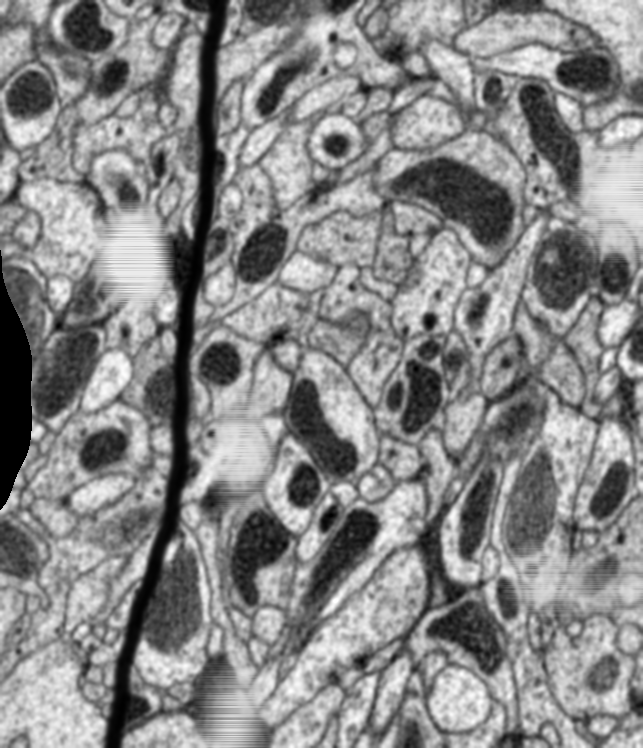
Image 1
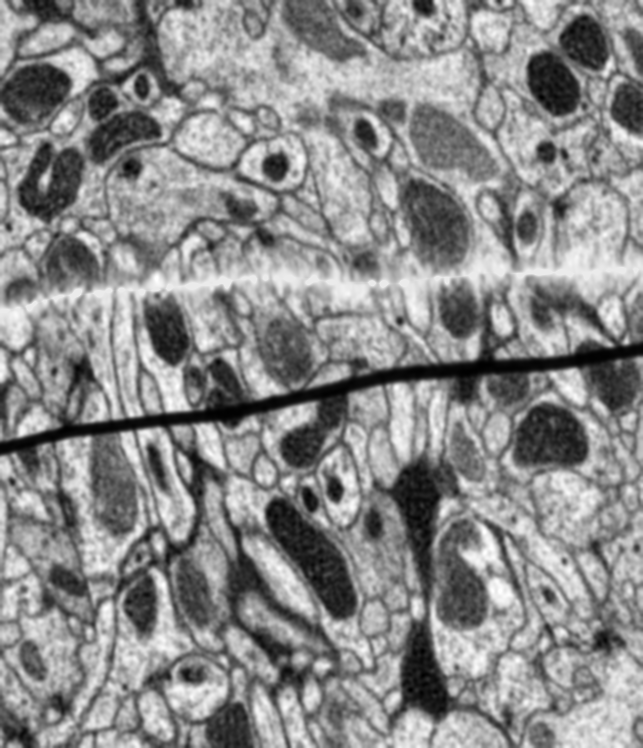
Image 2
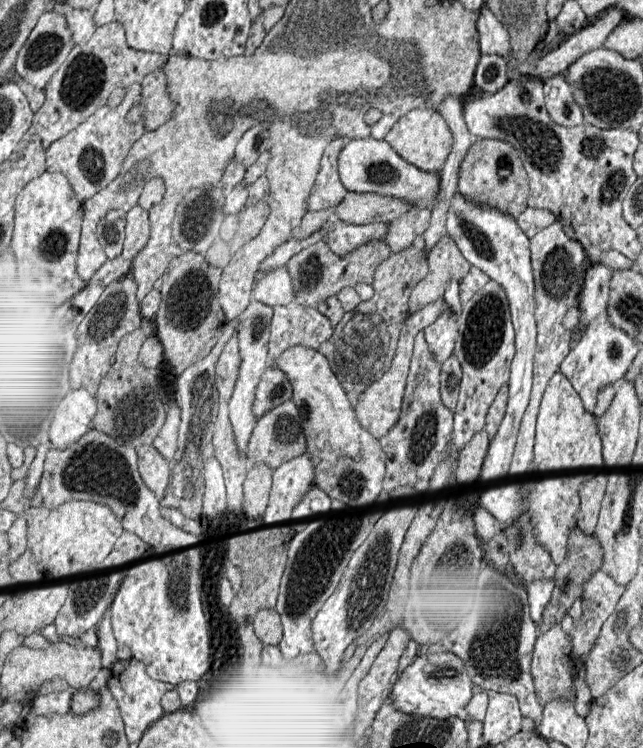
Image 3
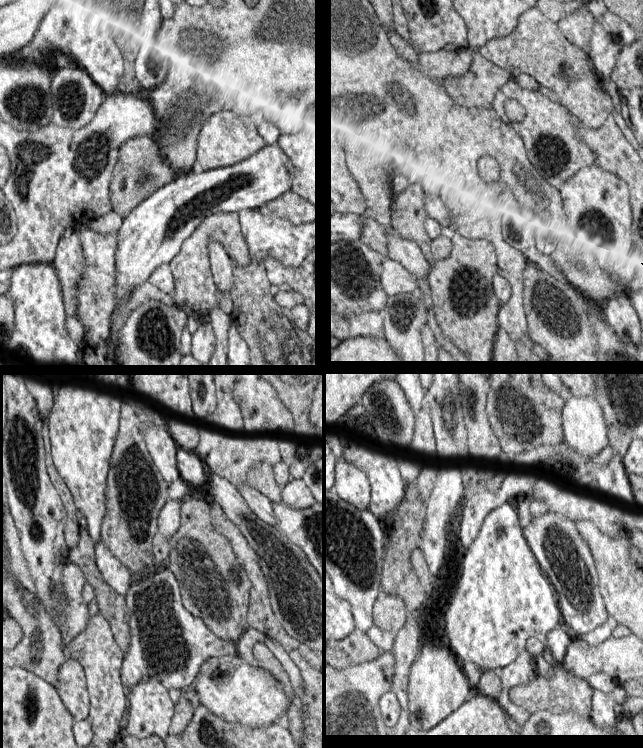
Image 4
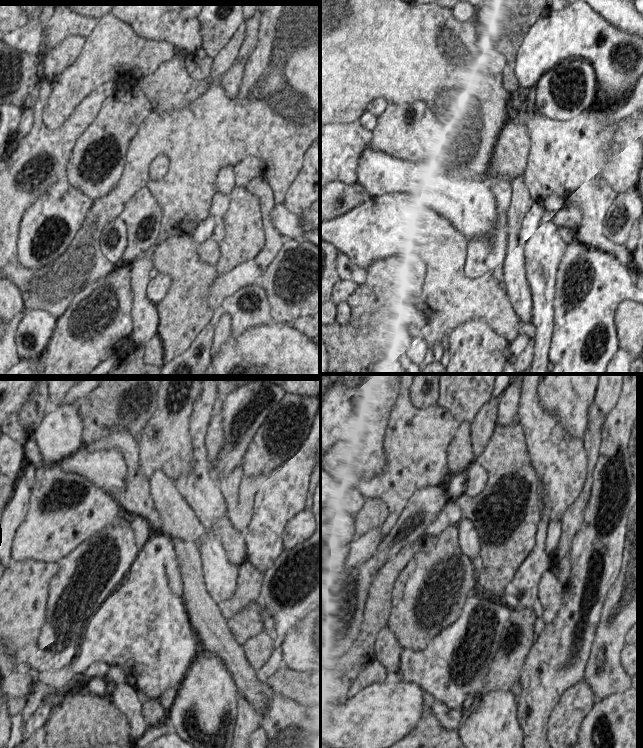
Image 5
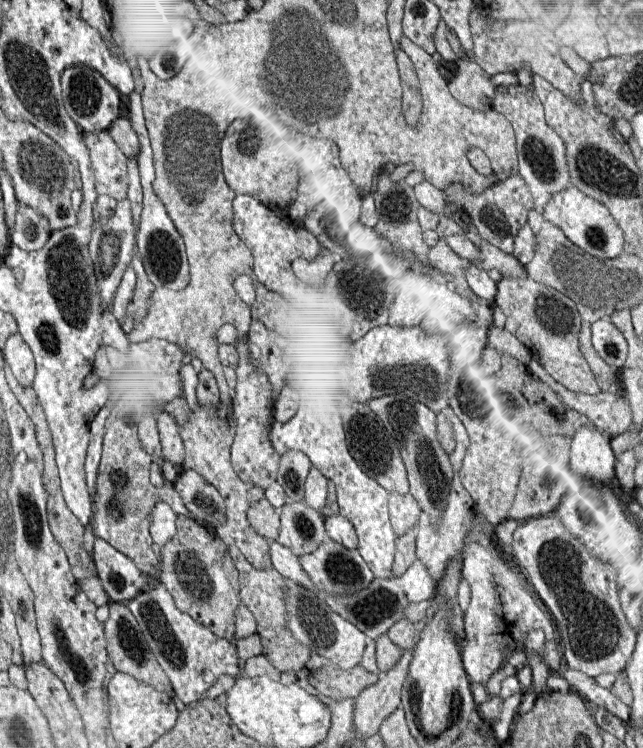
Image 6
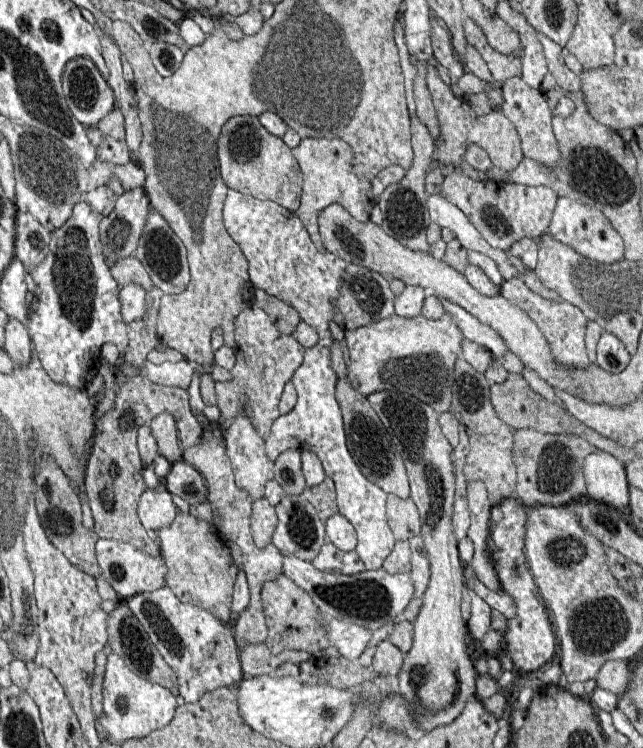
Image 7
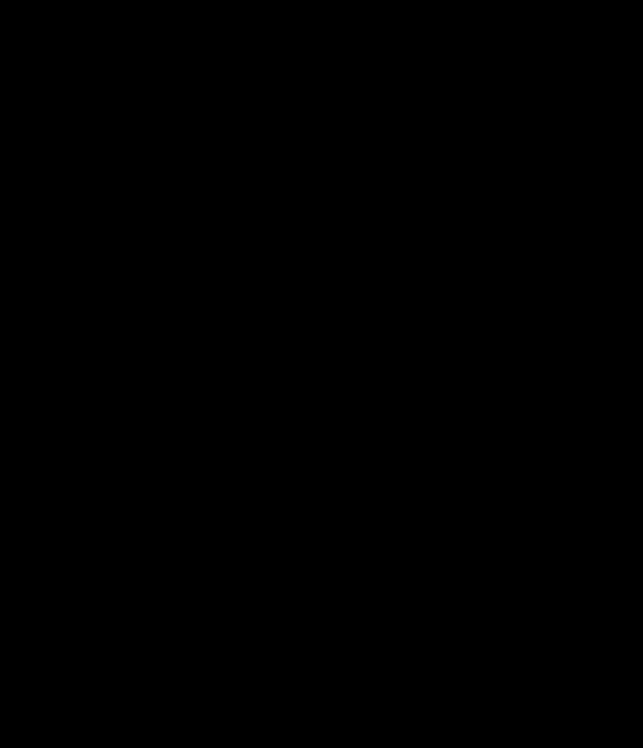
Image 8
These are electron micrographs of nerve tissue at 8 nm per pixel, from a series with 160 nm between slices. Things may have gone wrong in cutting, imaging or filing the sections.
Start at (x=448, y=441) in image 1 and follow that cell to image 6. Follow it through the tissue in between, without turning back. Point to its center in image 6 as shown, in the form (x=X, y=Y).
(x=173, y=450)

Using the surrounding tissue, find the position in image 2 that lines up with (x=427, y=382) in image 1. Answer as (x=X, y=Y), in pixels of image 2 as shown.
(x=213, y=400)

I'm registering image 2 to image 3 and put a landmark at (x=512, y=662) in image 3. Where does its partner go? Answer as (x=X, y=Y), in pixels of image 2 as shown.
(x=134, y=661)

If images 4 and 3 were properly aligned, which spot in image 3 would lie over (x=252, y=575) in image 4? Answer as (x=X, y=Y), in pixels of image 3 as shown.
(x=400, y=569)

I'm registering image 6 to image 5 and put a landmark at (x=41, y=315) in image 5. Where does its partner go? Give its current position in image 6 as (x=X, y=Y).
(x=600, y=314)

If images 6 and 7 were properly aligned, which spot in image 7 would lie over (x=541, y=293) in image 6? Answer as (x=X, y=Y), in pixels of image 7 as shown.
(x=545, y=298)

